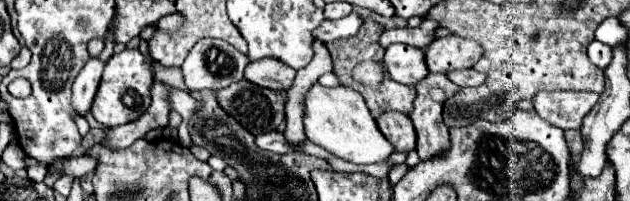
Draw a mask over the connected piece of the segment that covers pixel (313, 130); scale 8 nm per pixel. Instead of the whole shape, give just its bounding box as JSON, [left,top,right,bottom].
[304,84,394,164]

